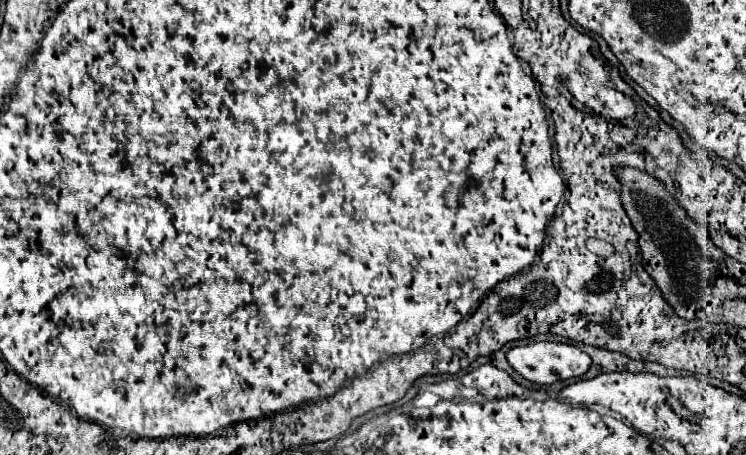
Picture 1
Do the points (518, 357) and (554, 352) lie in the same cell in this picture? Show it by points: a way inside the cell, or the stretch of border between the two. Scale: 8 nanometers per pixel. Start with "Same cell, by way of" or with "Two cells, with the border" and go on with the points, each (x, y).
Same cell, by way of (534, 351)

